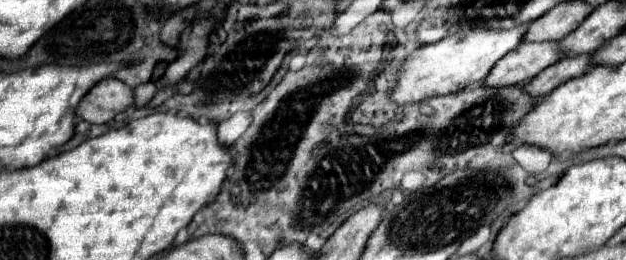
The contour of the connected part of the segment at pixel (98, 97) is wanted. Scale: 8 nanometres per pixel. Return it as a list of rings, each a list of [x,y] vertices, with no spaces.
[[[105,77],[75,107],[77,117],[89,123],[107,123],[133,105],[133,89],[115,77]]]

